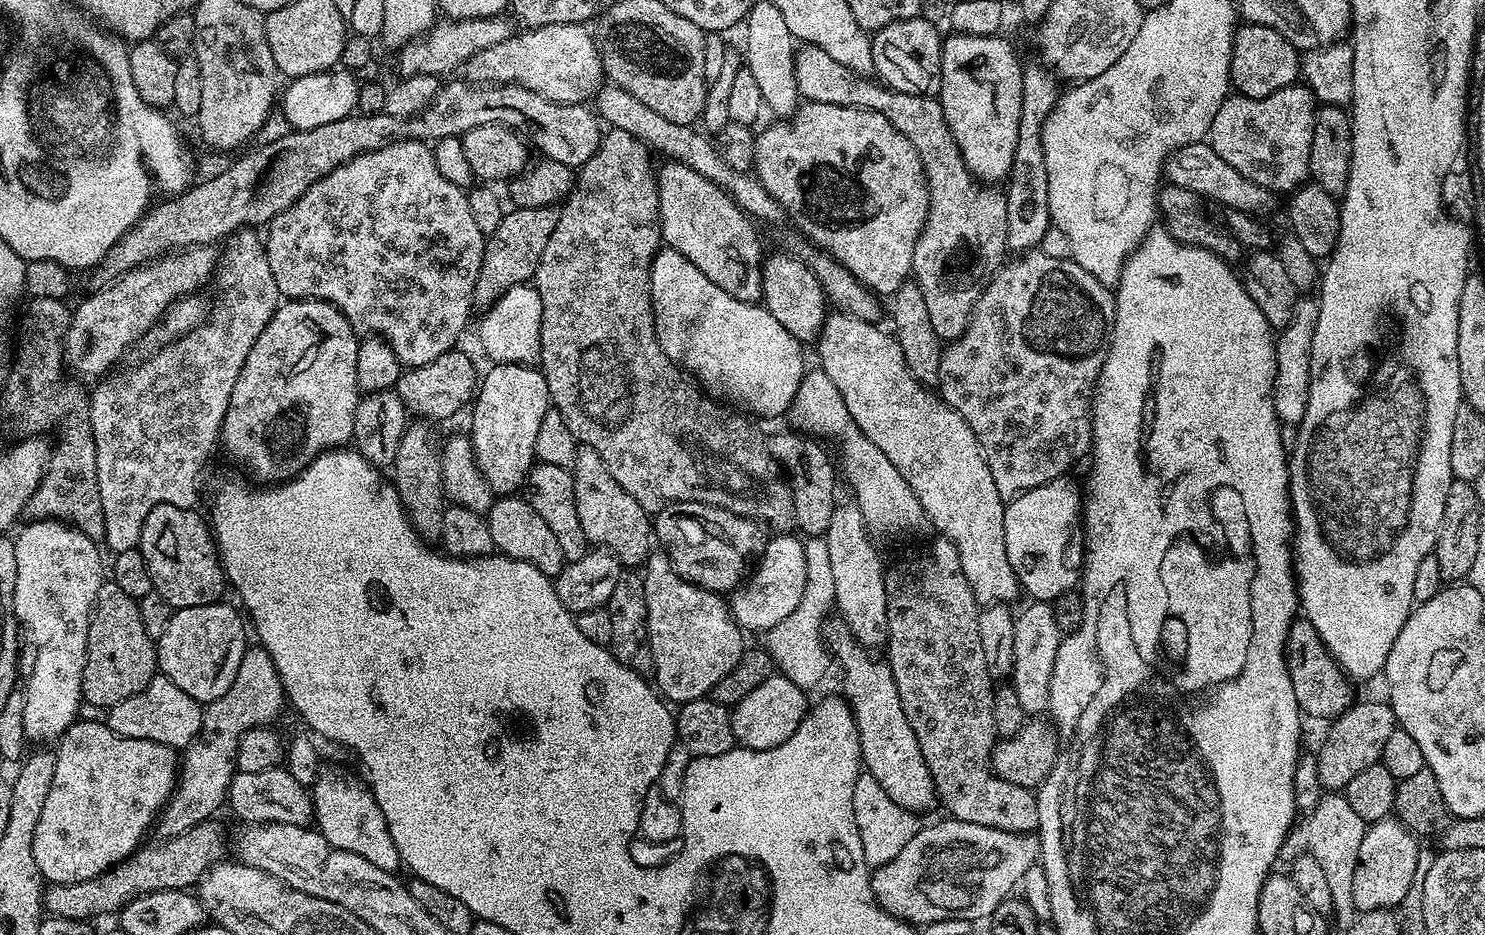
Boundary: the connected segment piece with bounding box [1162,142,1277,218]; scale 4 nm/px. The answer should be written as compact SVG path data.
M1201 142L1199 144L1187 144L1178 150L1174 150L1164 159L1163 179L1174 186L1182 186L1182 190L1190 190L1201 198L1209 196L1220 204L1225 204L1225 209L1233 212L1246 212L1253 217L1263 217L1263 212L1268 212L1275 206L1277 197L1268 188L1258 186L1250 182L1234 166L1228 162L1222 162L1218 154L1214 154L1211 144Z

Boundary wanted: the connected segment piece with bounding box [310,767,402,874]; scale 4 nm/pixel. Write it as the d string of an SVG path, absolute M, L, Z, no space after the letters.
M321 767L317 771L316 781L310 789L315 831L321 832L330 846L350 850L350 854L358 854L358 858L374 862L378 870L399 873L402 865L398 846L394 846L394 838L390 838L386 818L382 818L382 810L378 810L372 789L357 773L356 776L344 768Z

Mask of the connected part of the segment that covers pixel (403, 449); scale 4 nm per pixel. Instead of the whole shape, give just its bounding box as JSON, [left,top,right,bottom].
[390,422,446,542]

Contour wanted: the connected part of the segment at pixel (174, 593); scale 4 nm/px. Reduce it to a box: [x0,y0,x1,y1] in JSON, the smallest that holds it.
[138,504,226,610]

